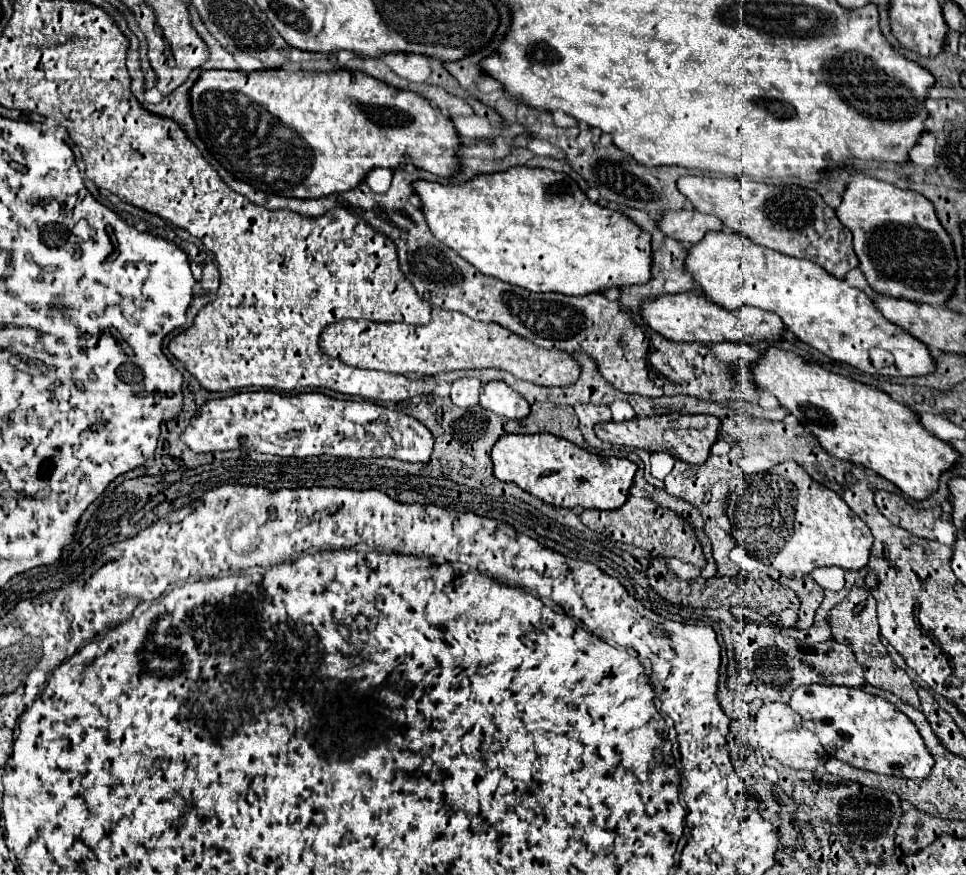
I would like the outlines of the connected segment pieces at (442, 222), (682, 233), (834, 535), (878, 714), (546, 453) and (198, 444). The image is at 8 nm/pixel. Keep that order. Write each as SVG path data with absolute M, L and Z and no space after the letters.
M514 166L504 172L476 174L462 184L448 186L416 180L412 186L422 202L422 214L434 238L454 248L454 252L486 276L532 292L560 292L570 296L650 280L650 234L640 230L628 216L590 202L568 174Z
M666 210L658 220L658 228L678 242L696 244L708 230L722 230L724 226L716 216L698 210Z
M796 462L772 466L768 472L744 476L742 484L728 496L728 518L732 524L732 538L752 558L776 568L782 576L806 576L820 566L840 566L844 570L860 570L866 566L872 534L868 526L846 506L846 502L830 488L814 482Z
M810 684L794 690L790 708L796 710L802 716L802 724L820 738L828 756L854 768L898 778L928 778L932 772L934 760L918 728L882 696L866 694L860 688Z
M506 434L492 448L494 476L512 482L524 492L540 498L556 508L594 508L616 510L626 498L634 482L636 464L626 458L604 458L590 454L576 444L552 434Z
M270 390L260 392L236 392L228 398L208 400L192 418L190 426L182 434L184 444L194 452L218 452L236 450L248 446L248 450L276 456L306 458L310 456L335 456L338 458L396 458L406 462L428 462L432 454L432 434L416 418L376 406L374 402L336 400L322 392L306 394L278 394Z

